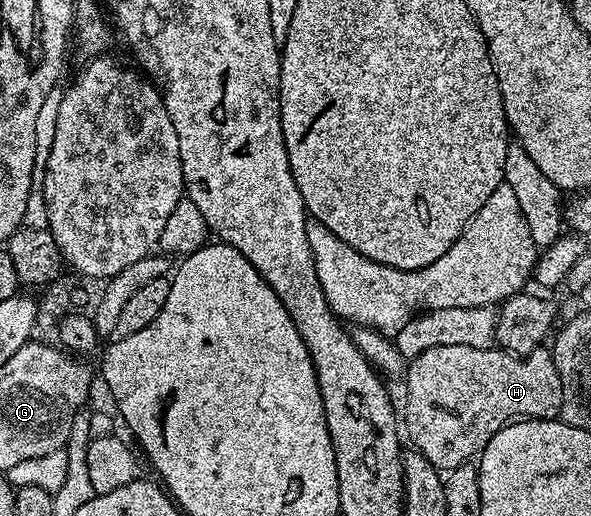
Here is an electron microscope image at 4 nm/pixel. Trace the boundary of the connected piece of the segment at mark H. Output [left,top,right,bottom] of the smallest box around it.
[402,346,562,471]

